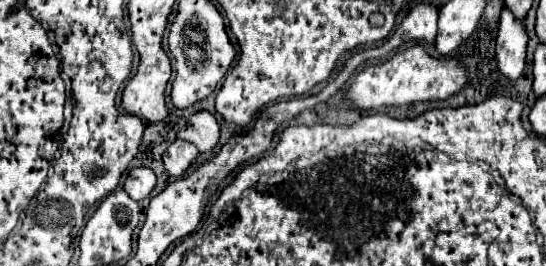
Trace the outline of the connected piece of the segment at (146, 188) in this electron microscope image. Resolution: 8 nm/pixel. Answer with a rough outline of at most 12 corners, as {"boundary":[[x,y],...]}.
{"boundary":[[133,168],[123,190],[135,202],[147,198],[157,184],[149,168]]}

